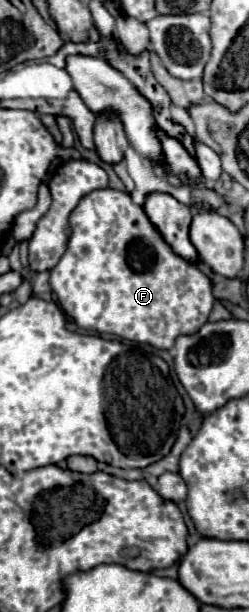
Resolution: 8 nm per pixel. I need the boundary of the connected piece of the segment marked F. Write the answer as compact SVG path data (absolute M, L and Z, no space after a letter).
M103 188L87 194L71 212L69 224L71 236L67 250L51 270L51 290L57 294L63 312L71 316L79 328L99 334L117 334L125 340L169 350L177 336L197 334L199 326L209 320L215 302L215 296L211 298L211 280L195 264L171 250L159 230L149 222L143 208L133 204L127 192Z

